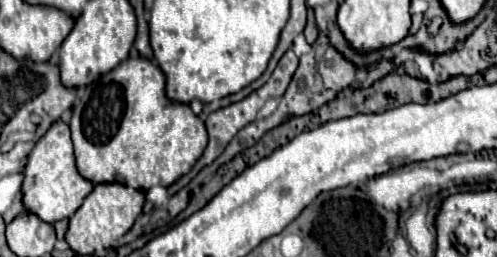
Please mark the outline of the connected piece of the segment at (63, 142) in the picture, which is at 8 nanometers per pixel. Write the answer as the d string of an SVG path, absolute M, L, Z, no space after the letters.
M56 121L48 133L36 143L32 153L28 155L28 163L24 167L22 179L22 203L24 211L36 215L46 223L56 223L60 219L68 219L82 205L84 197L92 191L92 183L80 177L74 161L70 129L66 123Z

